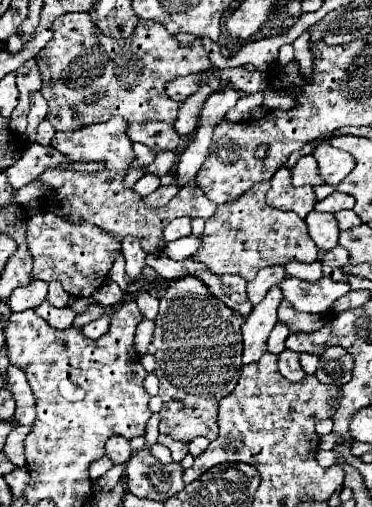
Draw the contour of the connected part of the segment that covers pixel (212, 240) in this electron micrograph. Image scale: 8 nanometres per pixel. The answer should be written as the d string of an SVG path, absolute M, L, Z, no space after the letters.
M270 181L256 183L248 193L238 201L218 205L216 213L206 219L202 247L192 257L194 261L206 263L214 273L240 275L246 281L252 281L262 267L268 265L286 265L290 261L312 263L318 259L318 249L308 237L306 221L292 211L278 211L268 207L266 193Z

